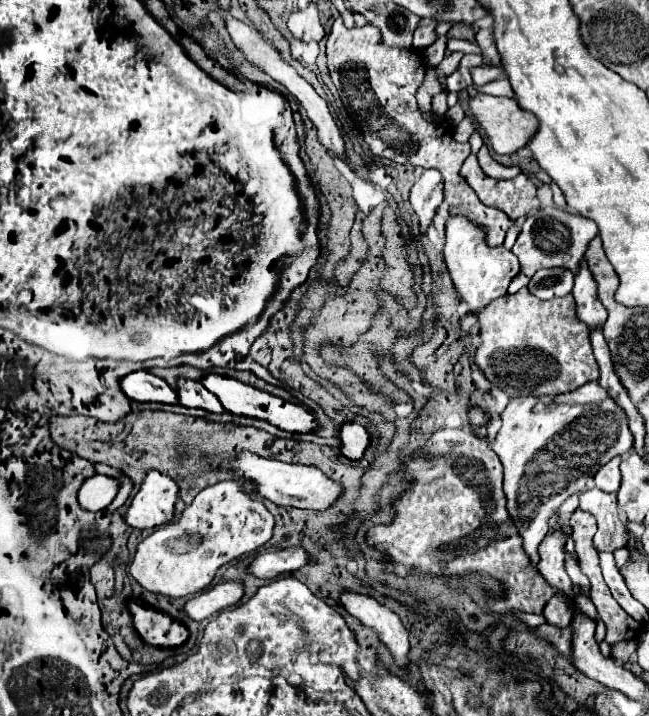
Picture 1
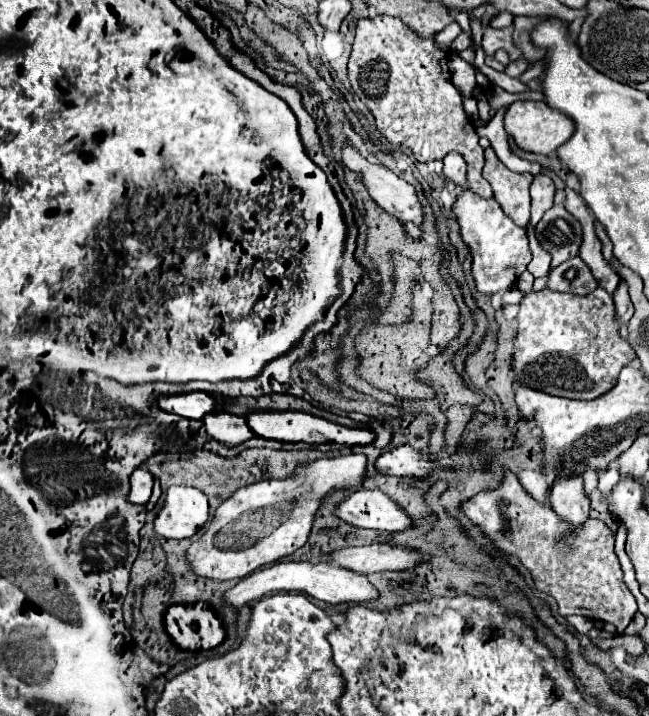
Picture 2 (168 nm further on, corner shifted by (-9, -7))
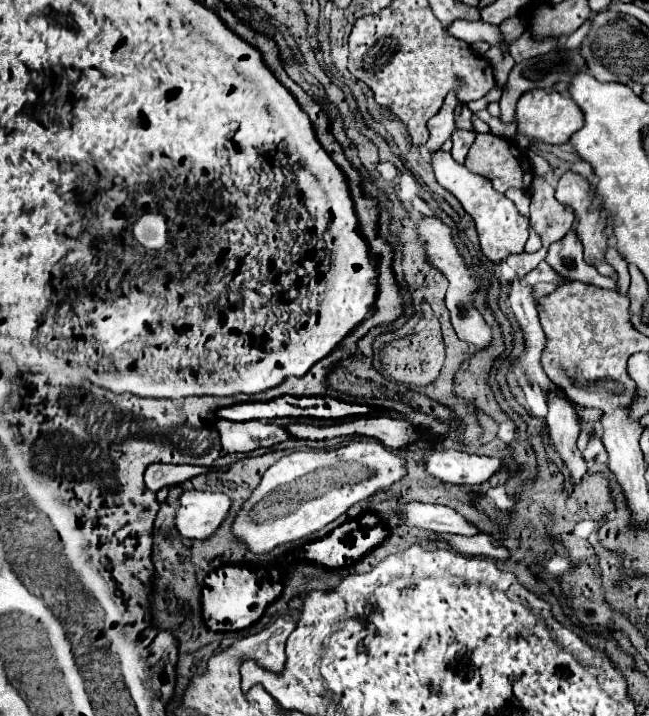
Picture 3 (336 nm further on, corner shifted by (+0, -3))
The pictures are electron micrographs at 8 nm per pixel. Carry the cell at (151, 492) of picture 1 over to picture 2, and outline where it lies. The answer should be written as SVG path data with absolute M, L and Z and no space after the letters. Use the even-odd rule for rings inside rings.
M174 485L154 519L156 535L164 539L190 539L208 521L208 499L196 487Z

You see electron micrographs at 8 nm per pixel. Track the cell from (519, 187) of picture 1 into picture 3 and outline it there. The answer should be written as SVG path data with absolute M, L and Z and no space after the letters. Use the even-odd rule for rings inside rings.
M479 133L475 143L471 145L467 159L465 159L465 167L469 171L475 171L483 177L487 177L493 183L493 189L499 193L505 193L507 189L515 187L515 189L529 189L533 183L533 169L527 161L527 157L517 149L517 145L511 139L505 137L497 137L493 133Z

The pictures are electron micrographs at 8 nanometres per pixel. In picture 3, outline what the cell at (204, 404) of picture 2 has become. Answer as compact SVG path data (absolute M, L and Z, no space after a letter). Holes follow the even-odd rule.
M283 395L273 401L263 401L263 403L241 403L241 405L231 405L225 409L219 409L217 415L233 421L251 421L251 419L277 419L277 417L317 417L317 419L343 419L343 417L357 417L359 411L365 411L363 405L357 403L347 403L335 397L291 397Z

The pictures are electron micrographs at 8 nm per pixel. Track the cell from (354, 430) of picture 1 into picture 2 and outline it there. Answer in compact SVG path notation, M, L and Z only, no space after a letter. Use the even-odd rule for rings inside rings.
M398 445L392 447L390 451L382 453L376 459L376 469L382 475L396 475L396 477L418 477L426 479L432 471L432 463L422 459L422 453L414 447Z

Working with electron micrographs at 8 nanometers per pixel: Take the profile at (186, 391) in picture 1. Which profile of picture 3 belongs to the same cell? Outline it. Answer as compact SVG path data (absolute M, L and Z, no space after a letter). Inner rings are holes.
M219 419L217 429L221 433L221 445L227 453L251 453L261 447L273 447L287 439L293 439L285 427L263 421L227 421Z

